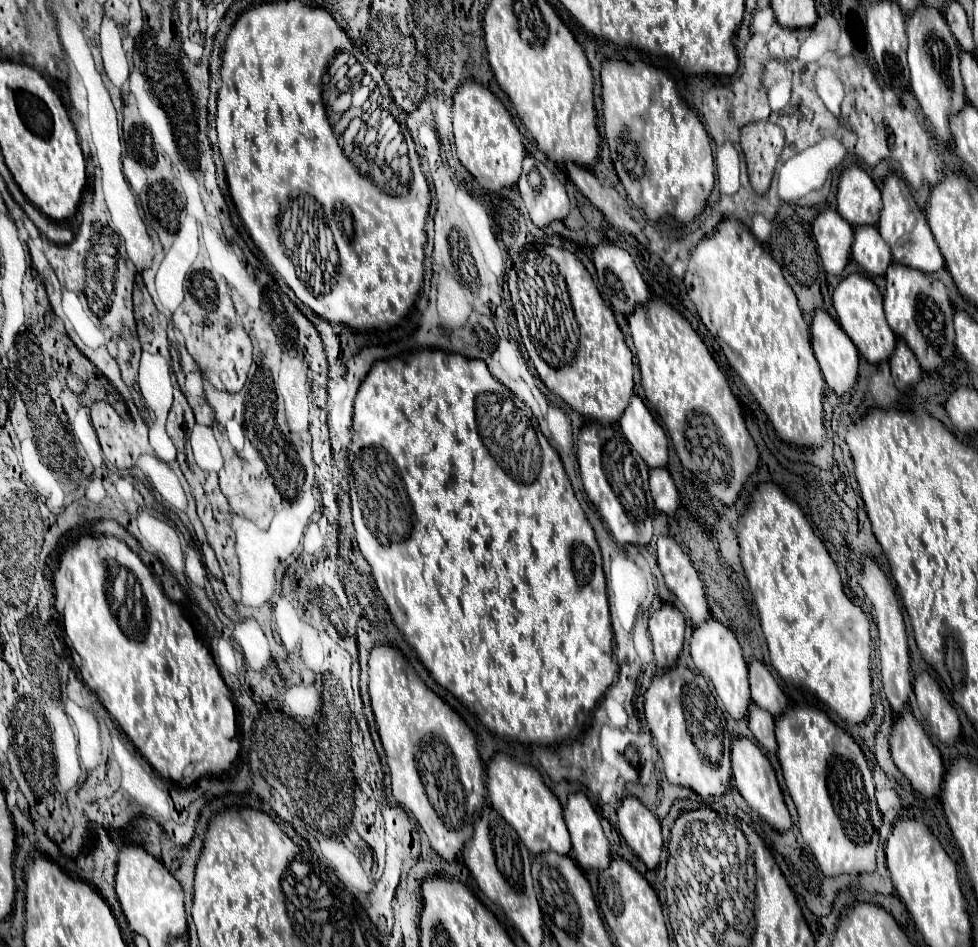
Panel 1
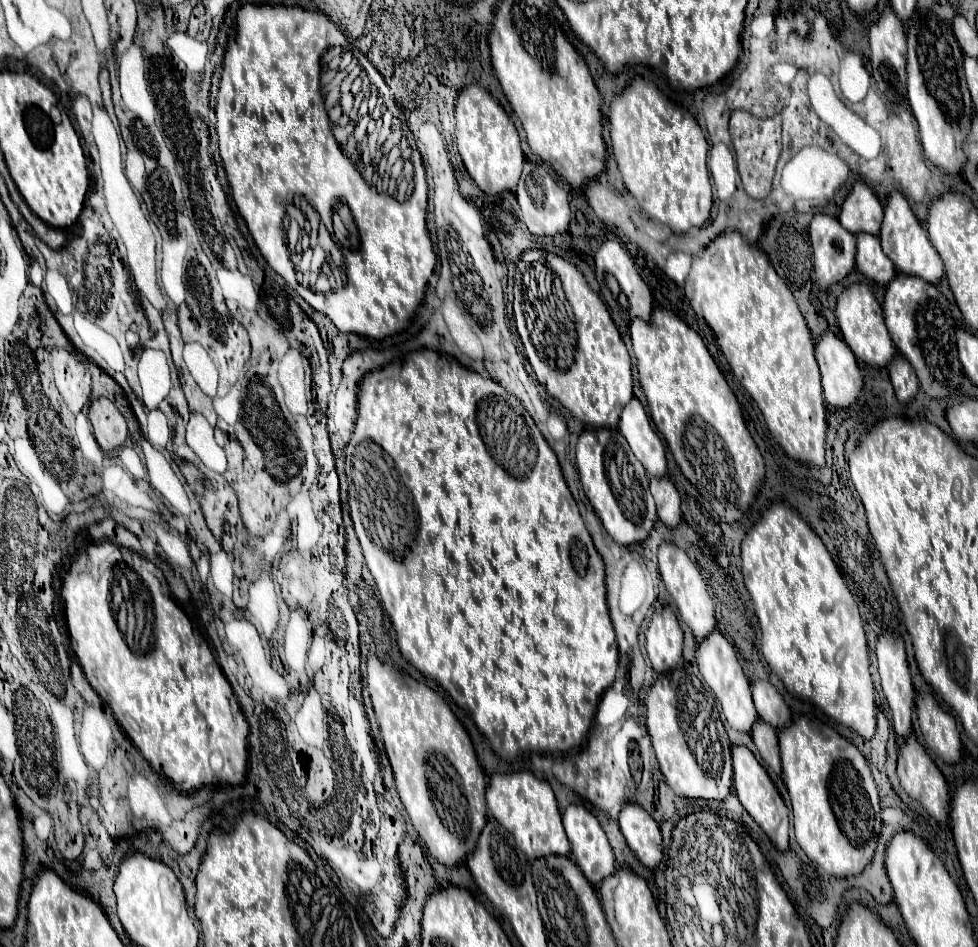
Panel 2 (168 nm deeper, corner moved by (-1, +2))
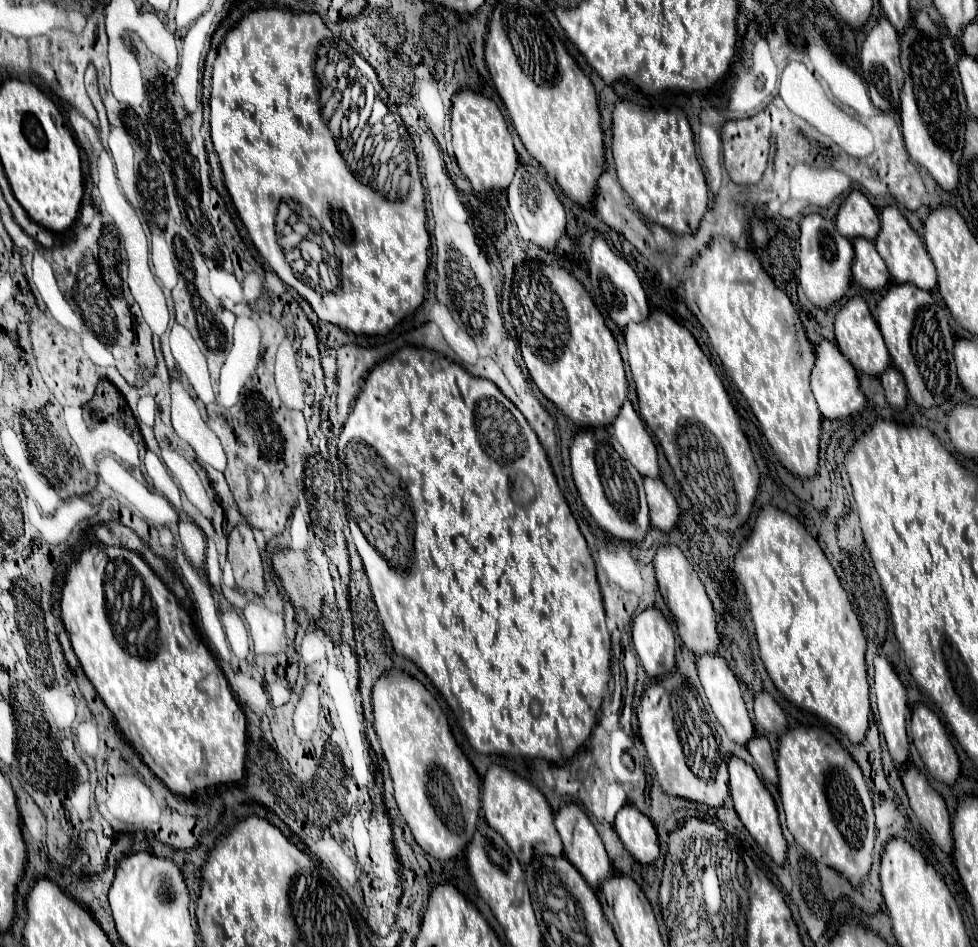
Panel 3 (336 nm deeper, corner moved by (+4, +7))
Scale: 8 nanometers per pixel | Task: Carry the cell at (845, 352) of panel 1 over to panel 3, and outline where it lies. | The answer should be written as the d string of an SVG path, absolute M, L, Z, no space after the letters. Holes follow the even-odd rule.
M823 340L815 348L815 354L817 354L817 362L815 362L815 368L811 372L811 388L813 388L819 412L825 418L833 420L833 418L847 418L849 414L855 414L857 410L861 410L863 404L865 404L865 396L859 390L857 372L851 366L851 362L829 340Z

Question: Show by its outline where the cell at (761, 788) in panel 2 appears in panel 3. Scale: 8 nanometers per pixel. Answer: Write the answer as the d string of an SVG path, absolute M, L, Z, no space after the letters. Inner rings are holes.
M739 758L729 760L729 778L731 778L731 796L733 796L735 812L739 814L743 826L753 836L753 840L763 848L763 852L767 856L771 856L775 864L783 866L783 862L787 858L787 844L785 844L785 838L783 838L783 832L779 826L777 808L775 808L775 802L773 802L769 790L763 786L763 782L755 774L755 770Z

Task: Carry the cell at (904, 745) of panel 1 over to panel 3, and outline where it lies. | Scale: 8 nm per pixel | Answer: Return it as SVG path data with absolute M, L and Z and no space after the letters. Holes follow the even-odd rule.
M909 768L903 774L903 786L909 796L909 804L919 820L919 824L927 830L931 840L947 854L953 852L953 836L951 836L951 818L945 806L945 800L929 786L925 774L917 768Z

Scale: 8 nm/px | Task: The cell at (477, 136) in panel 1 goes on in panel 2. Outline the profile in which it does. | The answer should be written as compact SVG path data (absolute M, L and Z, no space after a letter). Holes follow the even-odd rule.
M470 85L456 99L456 143L474 183L488 195L500 191L514 191L522 175L524 153L518 131L502 105L482 87Z

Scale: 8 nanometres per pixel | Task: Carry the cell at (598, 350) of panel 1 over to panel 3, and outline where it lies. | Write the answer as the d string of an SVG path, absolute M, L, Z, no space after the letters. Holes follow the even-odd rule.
M541 264L541 272L563 302L563 308L567 314L569 342L561 352L553 352L553 356L557 358L539 358L541 354L537 354L521 338L519 346L521 346L525 366L533 382L537 384L537 388L543 392L543 396L551 400L557 408L561 408L561 412L573 424L581 428L609 426L613 418L619 414L619 408L627 398L627 378L625 378L625 368L623 368L617 342L613 340L611 330L605 326L603 316L599 314L597 306L593 304L591 296L587 294L581 282L577 282L567 270L559 266Z

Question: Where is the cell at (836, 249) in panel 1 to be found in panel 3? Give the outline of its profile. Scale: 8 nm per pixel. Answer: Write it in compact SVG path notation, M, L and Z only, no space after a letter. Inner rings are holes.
M809 214L801 220L799 236L799 272L797 282L803 288L809 302L817 308L827 310L831 304L839 302L851 282L851 264L853 264L853 246L843 238L831 220L825 220L819 214Z

